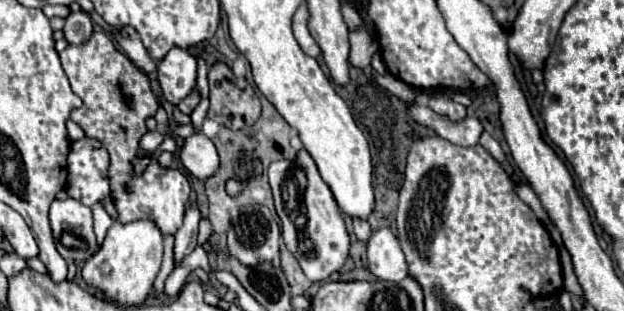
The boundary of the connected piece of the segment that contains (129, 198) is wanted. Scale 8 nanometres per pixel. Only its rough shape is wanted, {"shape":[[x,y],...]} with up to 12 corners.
{"shape":[[101,30],[61,54],[83,106],[71,112],[105,146],[117,220],[175,234],[187,176],[139,140],[159,102],[149,76]]}

